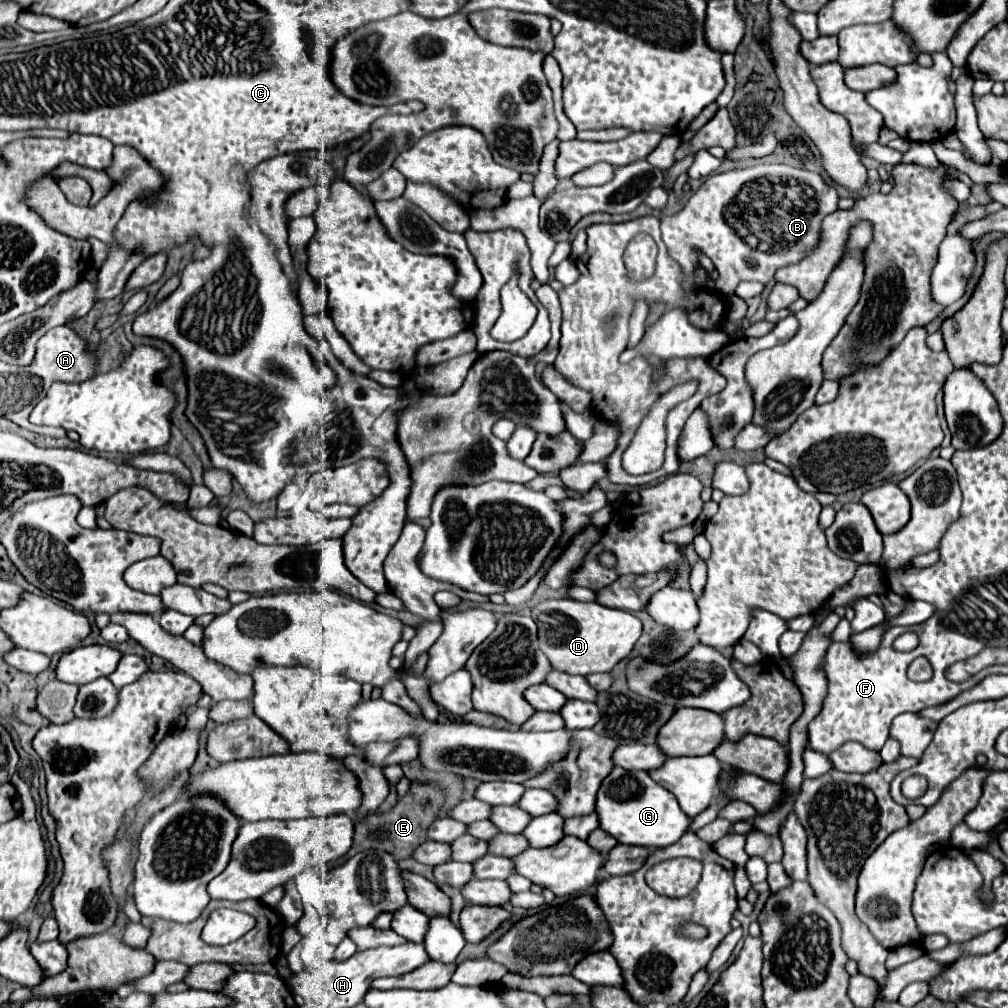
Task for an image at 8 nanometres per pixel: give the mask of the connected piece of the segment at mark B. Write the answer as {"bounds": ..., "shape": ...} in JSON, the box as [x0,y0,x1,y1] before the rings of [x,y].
{"bounds":[661,165,837,295],"shape":[[[755,165],[749,169],[725,171],[705,179],[705,183],[689,197],[689,201],[677,215],[661,217],[663,243],[667,245],[669,257],[681,265],[681,283],[685,285],[685,291],[697,289],[695,277],[689,277],[689,251],[701,251],[713,261],[719,273],[719,291],[723,295],[733,295],[737,283],[759,281],[765,285],[773,279],[779,267],[805,259],[819,245],[821,221],[825,215],[837,211],[837,203],[837,189],[813,171],[797,169],[791,165]]]}

